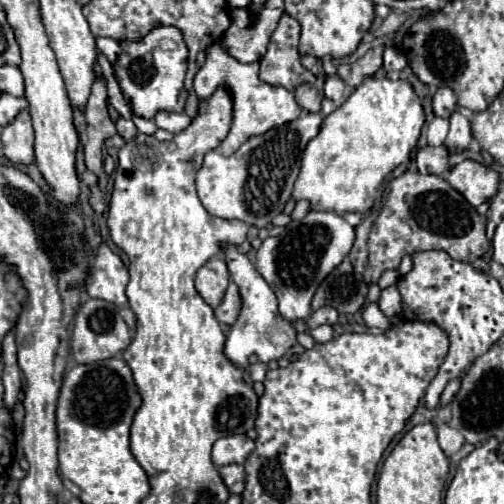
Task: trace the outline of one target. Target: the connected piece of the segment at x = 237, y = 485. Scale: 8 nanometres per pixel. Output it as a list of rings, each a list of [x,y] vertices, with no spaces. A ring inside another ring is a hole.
[[[237,463],[223,465],[219,469],[219,473],[221,473],[225,485],[229,487],[231,495],[243,493],[243,489],[245,489],[245,465],[237,465]]]

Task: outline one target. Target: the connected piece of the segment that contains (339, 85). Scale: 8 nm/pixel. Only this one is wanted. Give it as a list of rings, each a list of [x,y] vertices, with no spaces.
[[[331,75],[325,79],[325,97],[329,97],[335,105],[343,103],[343,91],[345,91],[345,83],[341,81],[339,75]]]

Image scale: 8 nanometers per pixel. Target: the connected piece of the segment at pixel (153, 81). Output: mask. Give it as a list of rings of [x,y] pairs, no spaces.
[[[157,27],[137,43],[121,41],[121,47],[123,47],[123,53],[119,55],[119,59],[115,63],[115,71],[119,75],[121,91],[123,91],[125,99],[131,101],[133,111],[141,117],[147,117],[147,119],[151,119],[161,109],[181,113],[185,107],[185,99],[187,99],[187,93],[183,87],[183,79],[185,79],[185,71],[187,71],[187,47],[181,37],[181,31],[175,27]]]

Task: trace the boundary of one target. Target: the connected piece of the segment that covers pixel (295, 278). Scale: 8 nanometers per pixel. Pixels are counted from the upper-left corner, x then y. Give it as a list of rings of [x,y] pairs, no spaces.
[[[309,211],[299,223],[289,223],[287,233],[267,237],[257,251],[257,271],[275,291],[279,313],[291,321],[305,321],[311,313],[311,299],[319,283],[347,257],[355,241],[353,227],[333,211]]]

